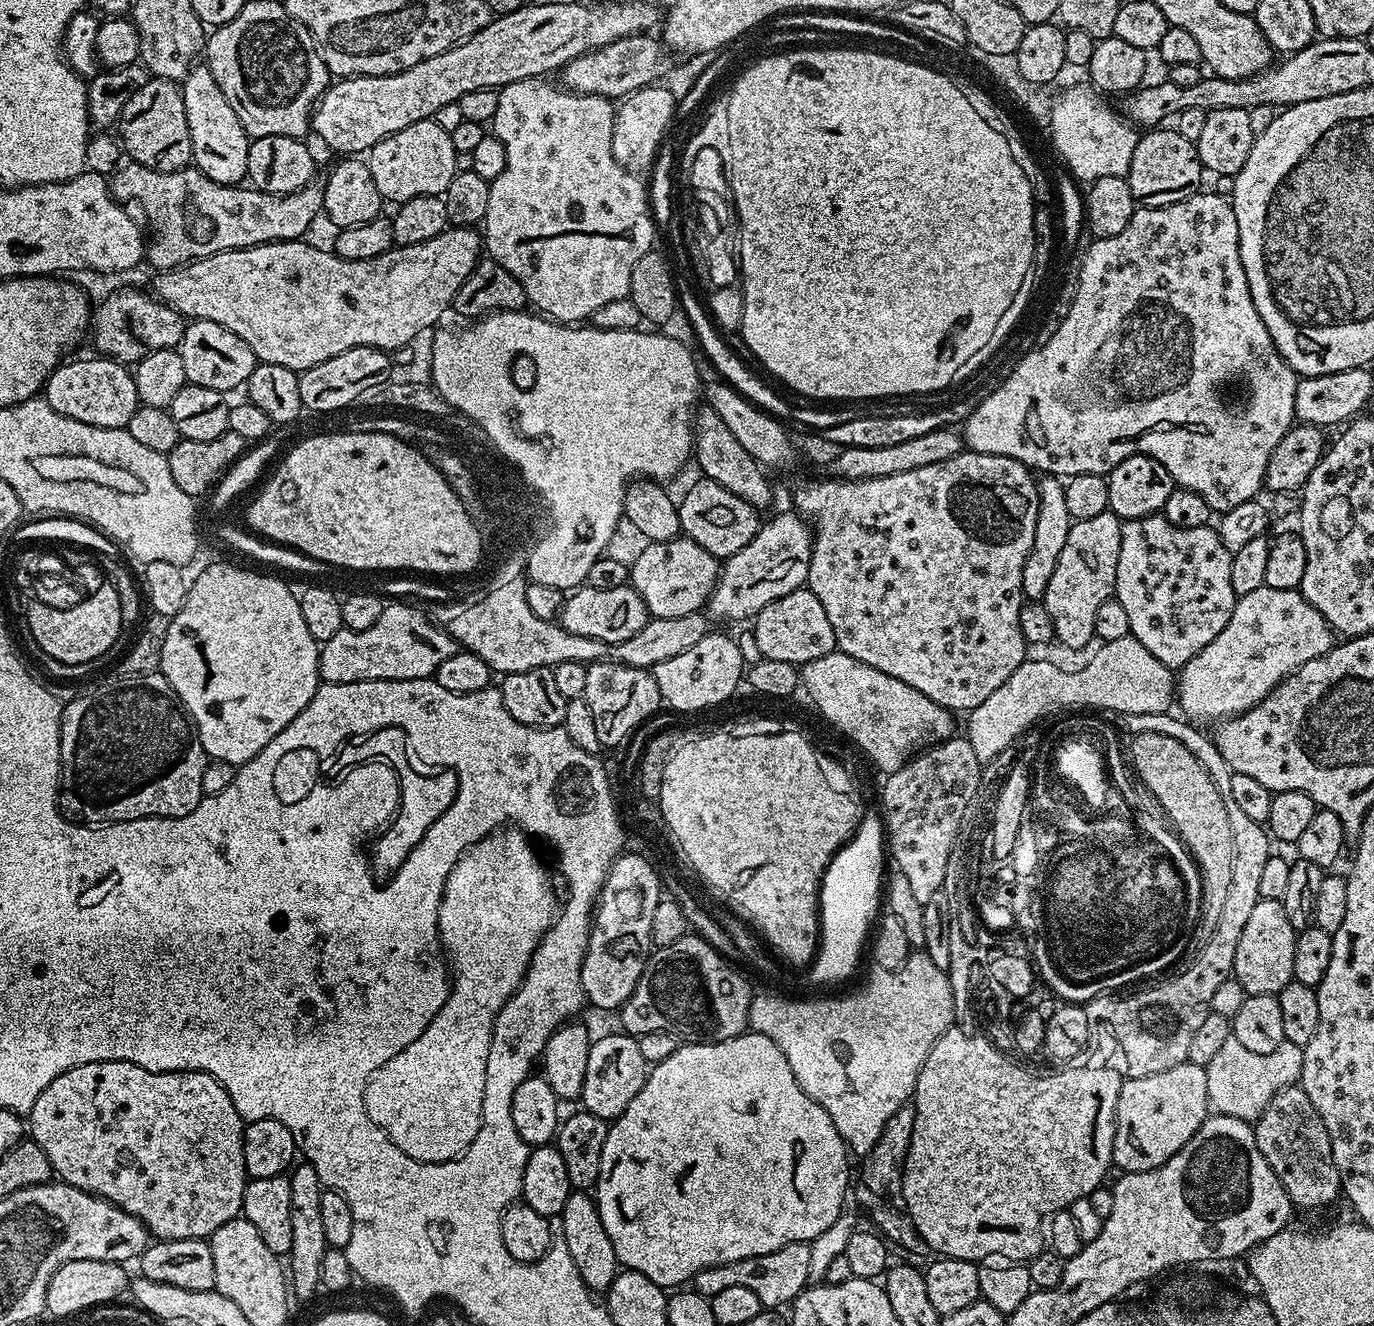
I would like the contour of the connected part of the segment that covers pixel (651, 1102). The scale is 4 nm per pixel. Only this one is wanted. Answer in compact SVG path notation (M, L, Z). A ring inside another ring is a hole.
M746 1030L742 1035L726 1042L681 1043L674 1054L670 1054L670 1058L651 1065L642 1090L634 1094L634 1102L626 1106L617 1120L611 1121L606 1134L606 1146L602 1146L602 1170L598 1174L594 1199L602 1218L602 1226L606 1226L606 1234L614 1246L617 1265L630 1272L646 1274L650 1282L662 1289L672 1290L687 1285L684 1284L687 1280L688 1283L695 1281L696 1275L707 1268L770 1254L787 1244L802 1244L818 1238L818 1234L822 1234L822 1230L826 1230L826 1226L830 1226L845 1211L848 1160L850 1161L848 1147L838 1134L834 1122L830 1122L830 1114L826 1114L826 1110L822 1110L822 1106L802 1090L794 1078L794 1070L790 1070L790 1062L786 1062L786 1054L782 1054L782 1050L778 1050L770 1038Z

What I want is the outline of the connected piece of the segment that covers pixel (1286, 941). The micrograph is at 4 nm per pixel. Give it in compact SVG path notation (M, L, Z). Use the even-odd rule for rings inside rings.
M1260 899L1258 906L1254 906L1250 919L1242 929L1238 954L1234 954L1234 979L1244 987L1247 995L1274 996L1292 983L1296 933L1294 926L1290 926L1290 918L1286 918L1286 910L1280 900Z

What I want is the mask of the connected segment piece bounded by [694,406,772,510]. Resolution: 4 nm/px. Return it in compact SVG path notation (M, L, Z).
M707 406L701 407L694 416L694 464L701 468L703 475L709 480L718 482L730 494L738 494L748 505L757 510L772 500L772 484L768 481L769 473L734 439L733 432L726 427L726 422L714 414Z

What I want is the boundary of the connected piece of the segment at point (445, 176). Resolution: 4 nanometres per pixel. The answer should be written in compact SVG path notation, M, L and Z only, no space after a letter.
M435 119L414 122L406 126L406 130L398 130L382 142L378 142L370 149L366 156L366 163L370 174L374 174L374 186L378 186L378 194L385 201L396 200L403 202L410 198L419 196L443 196L445 190L450 186L450 182L456 176L454 142L452 133L447 127L436 124Z

